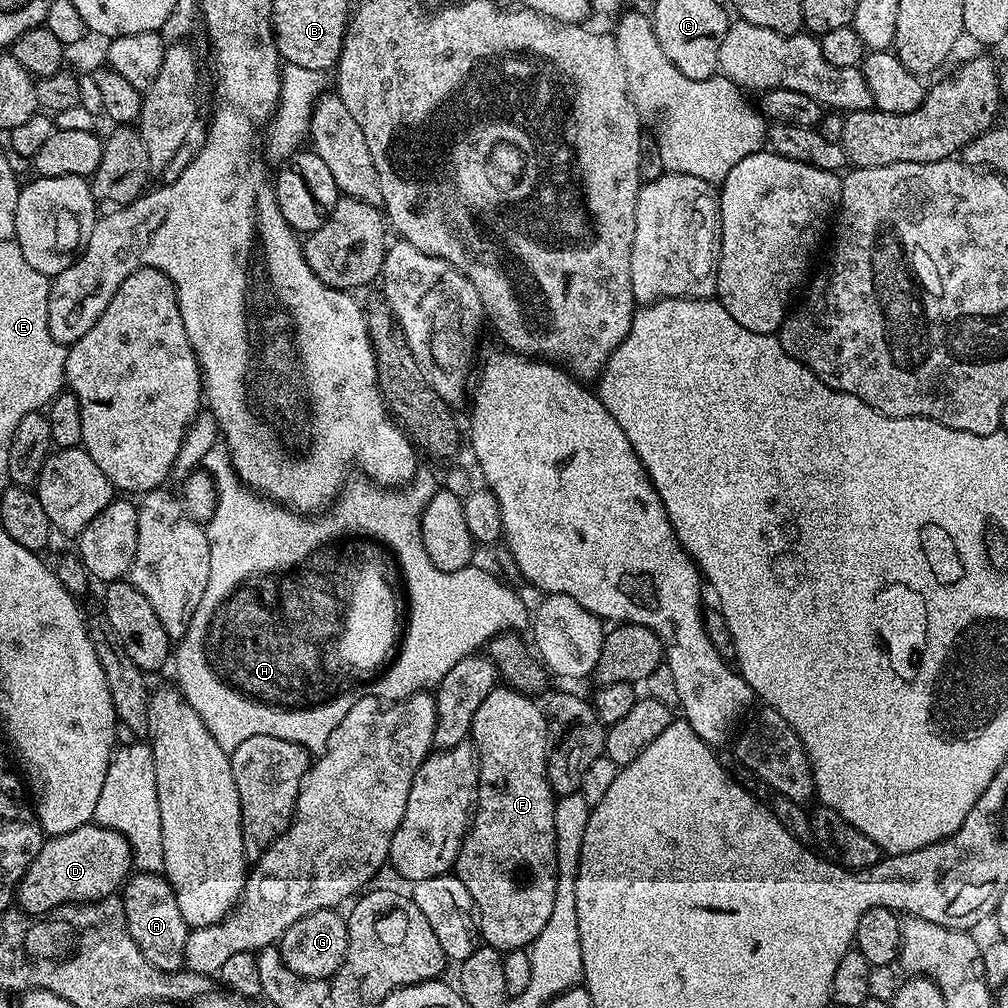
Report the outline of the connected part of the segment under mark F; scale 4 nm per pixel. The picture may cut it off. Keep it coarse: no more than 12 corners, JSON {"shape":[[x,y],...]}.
{"shape":[[497,686],[454,874],[483,943],[527,949],[556,889],[548,718]]}

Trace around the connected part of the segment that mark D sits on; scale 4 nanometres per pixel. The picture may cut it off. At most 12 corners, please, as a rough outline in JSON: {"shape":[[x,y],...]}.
{"shape":[[95,822],[45,839],[15,899],[29,916],[113,895],[133,866]]}

